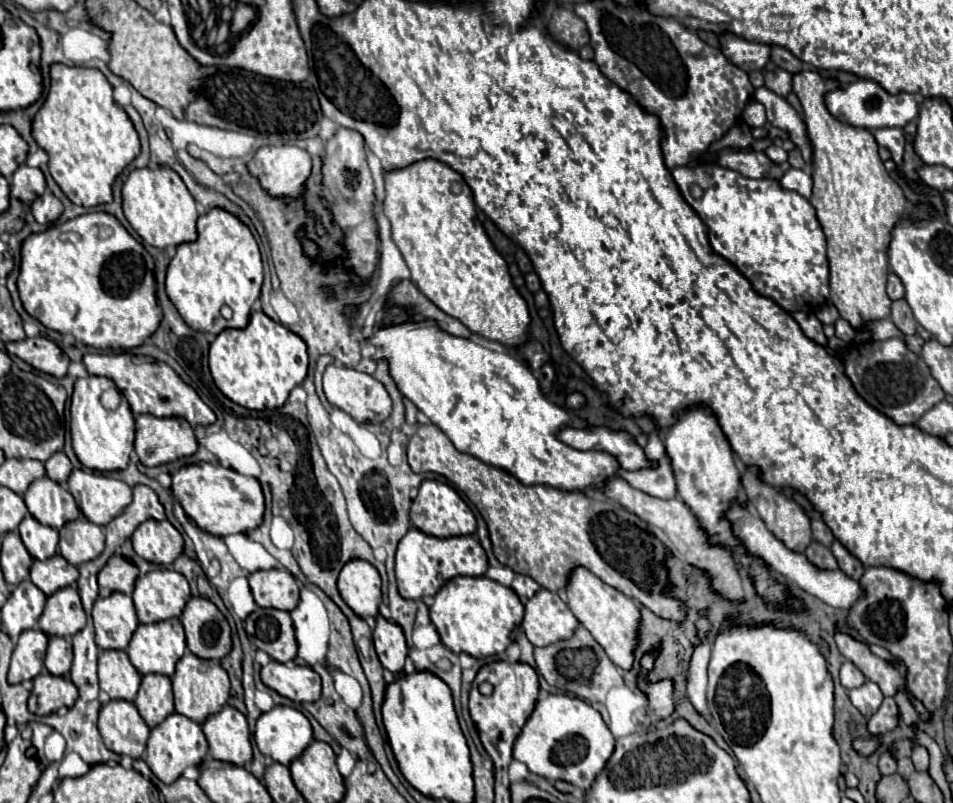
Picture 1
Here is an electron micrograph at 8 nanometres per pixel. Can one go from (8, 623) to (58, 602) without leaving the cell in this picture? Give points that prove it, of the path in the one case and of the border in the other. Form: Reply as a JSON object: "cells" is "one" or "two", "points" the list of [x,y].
{"cells":"two","points":[[37,627],[41,613],[43,613],[45,603],[47,602],[48,596]]}

